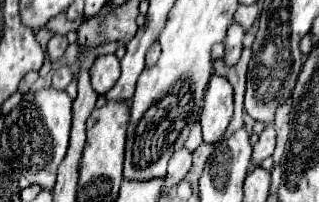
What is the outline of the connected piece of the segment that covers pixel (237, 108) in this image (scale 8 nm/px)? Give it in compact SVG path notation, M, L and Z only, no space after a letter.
M244 49L240 61L238 61L234 67L226 67L226 65L220 67L220 73L222 73L226 79L230 79L230 83L232 83L232 87L234 87L234 117L232 117L232 121L230 121L230 125L228 125L226 133L224 133L224 137L222 137L218 143L222 143L224 139L228 139L234 131L238 131L238 129L244 125L244 96L250 51L252 51L252 49Z

